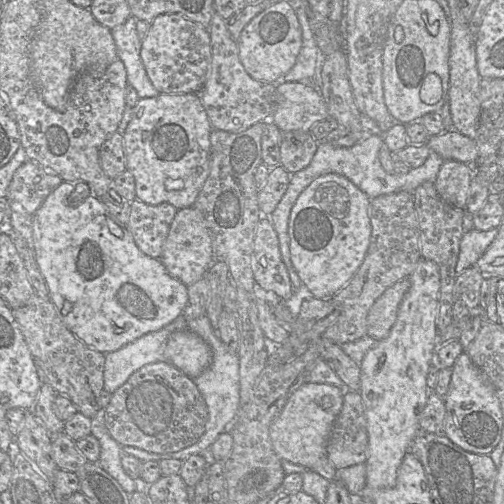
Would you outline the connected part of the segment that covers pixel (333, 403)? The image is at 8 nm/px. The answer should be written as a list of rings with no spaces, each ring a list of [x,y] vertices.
[[[304,383],[290,395],[269,429],[273,449],[281,460],[302,465],[329,481],[335,479],[337,469],[328,459],[327,443],[345,390],[327,383]]]

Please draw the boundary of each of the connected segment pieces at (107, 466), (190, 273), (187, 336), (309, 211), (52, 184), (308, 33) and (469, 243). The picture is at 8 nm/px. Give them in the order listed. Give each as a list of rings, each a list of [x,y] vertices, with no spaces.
[[[100,409],[97,415],[91,419],[91,434],[97,438],[100,444],[100,455],[97,463],[117,480],[128,494],[132,494],[139,489],[141,480],[134,480],[125,473],[121,462],[122,446],[110,436],[104,425],[104,410]]]
[[[194,207],[183,208],[176,212],[163,245],[160,261],[172,277],[186,286],[205,276],[214,261],[212,240],[202,216]]]
[[[174,332],[166,343],[164,359],[194,379],[210,365],[212,352],[197,334]]]
[[[329,173],[312,181],[299,195],[289,218],[292,265],[317,299],[332,298],[361,266],[371,238],[370,198],[346,177]]]
[[[27,159],[14,173],[7,191],[7,201],[16,203],[34,215],[46,198],[63,180],[52,170]]]
[[[298,7],[295,12],[302,30],[302,46],[294,66],[280,82],[310,84],[309,81],[315,74],[318,46],[314,40],[305,7]]]
[[[472,229],[464,232],[460,241],[459,255],[455,267],[456,275],[475,265],[495,239],[497,233],[498,229],[488,231]]]

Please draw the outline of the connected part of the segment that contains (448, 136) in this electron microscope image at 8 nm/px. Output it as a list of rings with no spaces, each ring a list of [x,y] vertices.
[[[447,129],[439,135],[429,137],[426,144],[444,161],[468,163],[476,161],[478,156],[475,141],[455,129]]]

